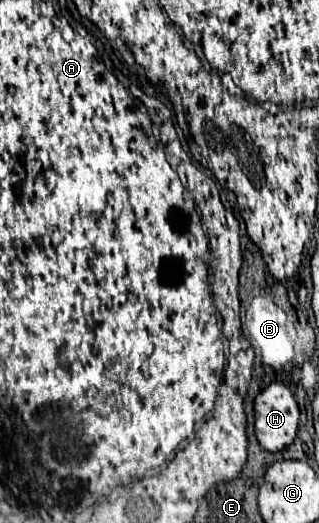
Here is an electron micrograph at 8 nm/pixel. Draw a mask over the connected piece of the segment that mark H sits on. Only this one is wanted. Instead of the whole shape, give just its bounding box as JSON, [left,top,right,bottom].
[254,382,298,452]

